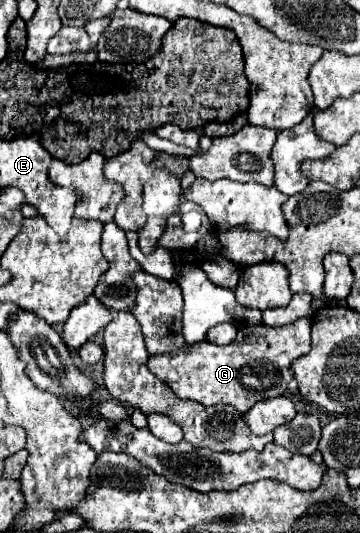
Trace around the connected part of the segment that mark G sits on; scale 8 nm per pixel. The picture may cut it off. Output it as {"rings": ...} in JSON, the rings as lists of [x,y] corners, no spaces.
{"rings":[[[300,318],[282,328],[256,324],[242,328],[232,344],[216,346],[208,340],[188,344],[180,352],[154,354],[148,368],[164,380],[178,398],[196,400],[204,406],[230,404],[240,414],[248,412],[258,400],[282,396],[288,382],[294,378],[290,366],[296,358],[310,352],[310,320]]]}

